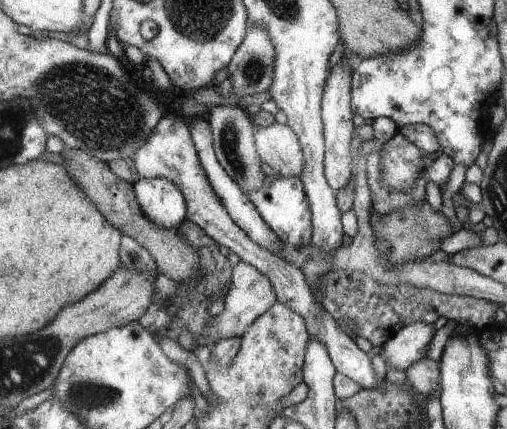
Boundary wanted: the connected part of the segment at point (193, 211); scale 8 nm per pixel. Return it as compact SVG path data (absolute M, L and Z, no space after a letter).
M176 112L167 114L165 118L159 121L159 124L153 130L153 134L151 134L151 138L147 138L147 142L137 148L137 152L131 156L129 163L133 172L137 172L138 178L165 178L165 180L174 182L179 186L183 198L186 198L186 218L202 227L214 239L215 243L226 246L231 252L235 252L241 261L258 268L269 278L274 287L277 302L286 303L288 307L291 307L291 310L302 315L310 333L310 340L319 340L327 348L327 354L331 357L336 372L359 382L363 389L381 386L382 380L379 380L379 376L375 374L371 358L355 344L355 341L343 331L336 320L324 310L319 300L314 296L314 292L310 289L307 280L305 280L302 270L291 266L275 254L271 254L269 250L261 248L259 244L255 244L231 220L219 197L213 191L206 176L206 171L203 170L201 160L198 158L197 148L194 146L193 132L190 130L189 122L183 120Z

